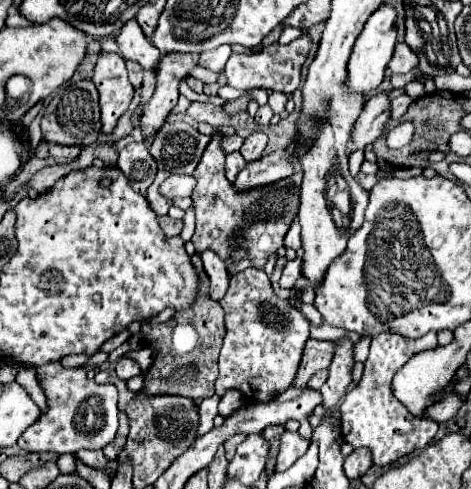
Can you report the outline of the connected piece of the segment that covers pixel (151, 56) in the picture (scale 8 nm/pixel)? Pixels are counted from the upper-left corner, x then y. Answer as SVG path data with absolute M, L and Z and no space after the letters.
M135 18L121 28L121 32L117 34L117 44L119 44L119 52L123 54L123 58L139 62L143 70L153 70L161 58L159 50L151 46L151 42L145 38Z

